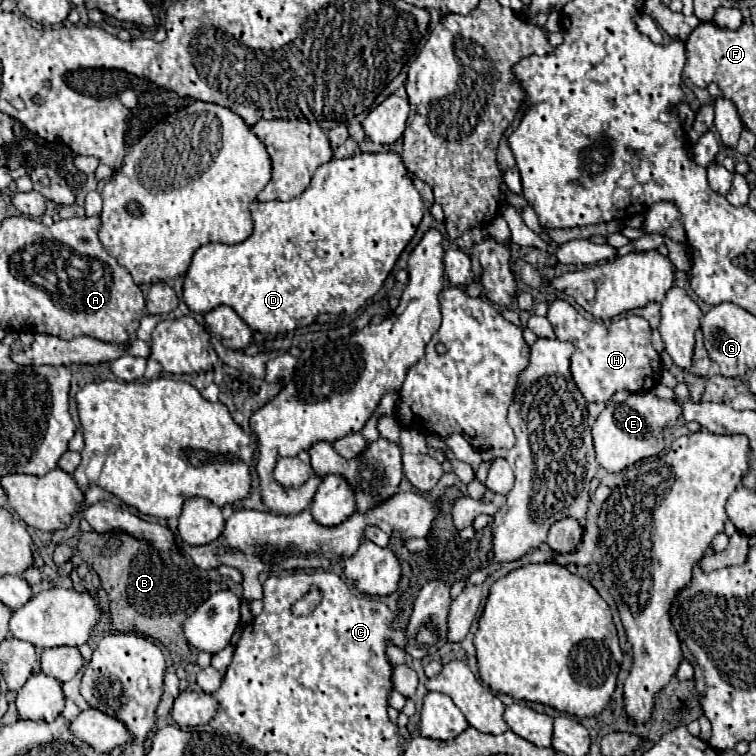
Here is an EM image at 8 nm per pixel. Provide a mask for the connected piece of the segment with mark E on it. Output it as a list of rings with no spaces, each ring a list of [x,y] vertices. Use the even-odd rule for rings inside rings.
[[[634,393],[622,403],[608,403],[592,425],[596,461],[612,471],[624,471],[628,465],[654,457],[664,449],[664,433],[678,421],[680,407],[674,401],[656,399],[652,393]]]

